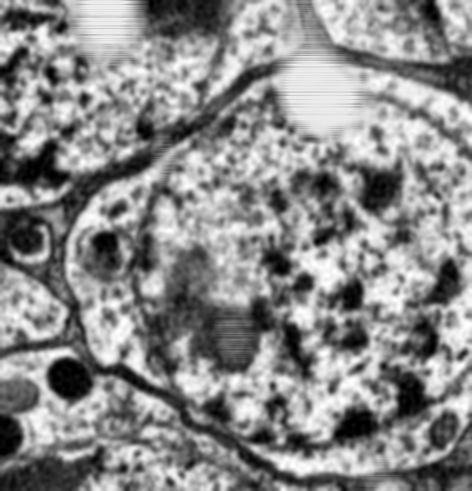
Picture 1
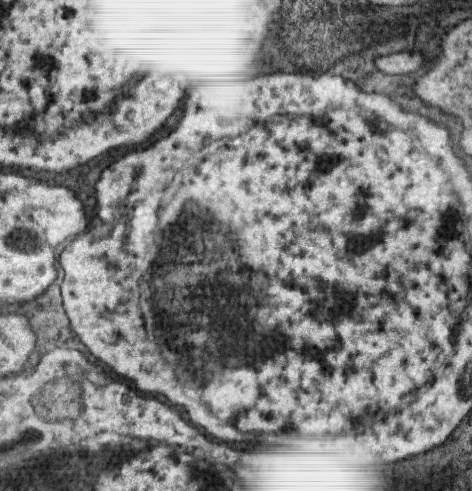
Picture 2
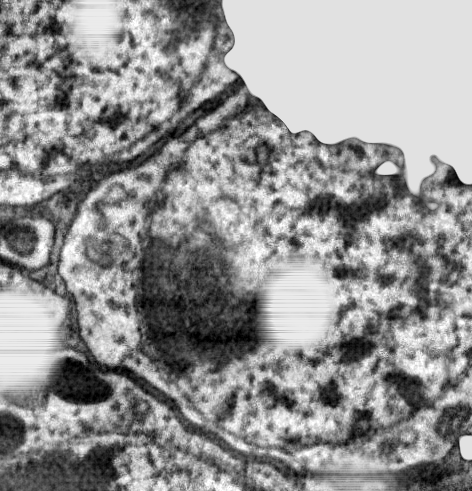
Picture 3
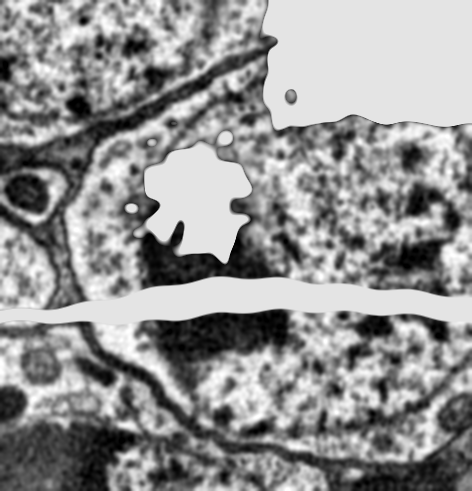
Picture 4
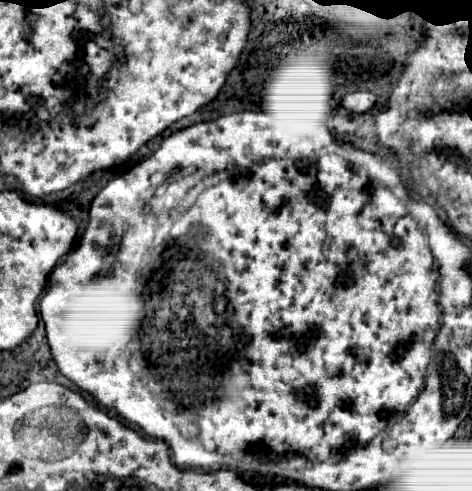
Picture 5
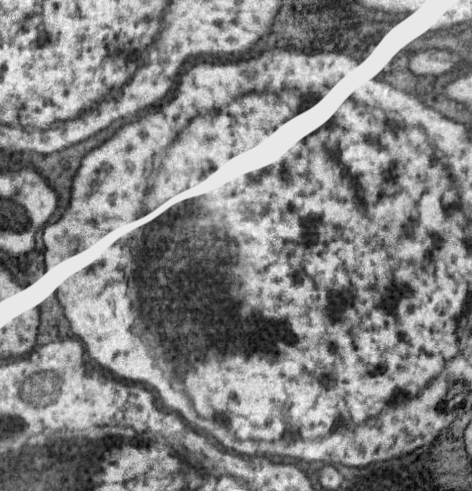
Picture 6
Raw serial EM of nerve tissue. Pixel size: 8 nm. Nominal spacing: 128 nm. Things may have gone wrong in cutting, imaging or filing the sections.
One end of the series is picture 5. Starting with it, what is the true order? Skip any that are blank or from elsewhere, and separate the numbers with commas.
5, 2, 6, 4, 3, 1

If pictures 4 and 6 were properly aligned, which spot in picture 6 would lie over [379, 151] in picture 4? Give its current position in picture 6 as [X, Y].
[366, 178]

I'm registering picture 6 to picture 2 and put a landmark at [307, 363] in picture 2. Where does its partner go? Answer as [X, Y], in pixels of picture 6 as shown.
[297, 360]

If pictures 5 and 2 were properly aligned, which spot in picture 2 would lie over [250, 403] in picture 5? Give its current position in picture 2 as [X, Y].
[271, 369]

